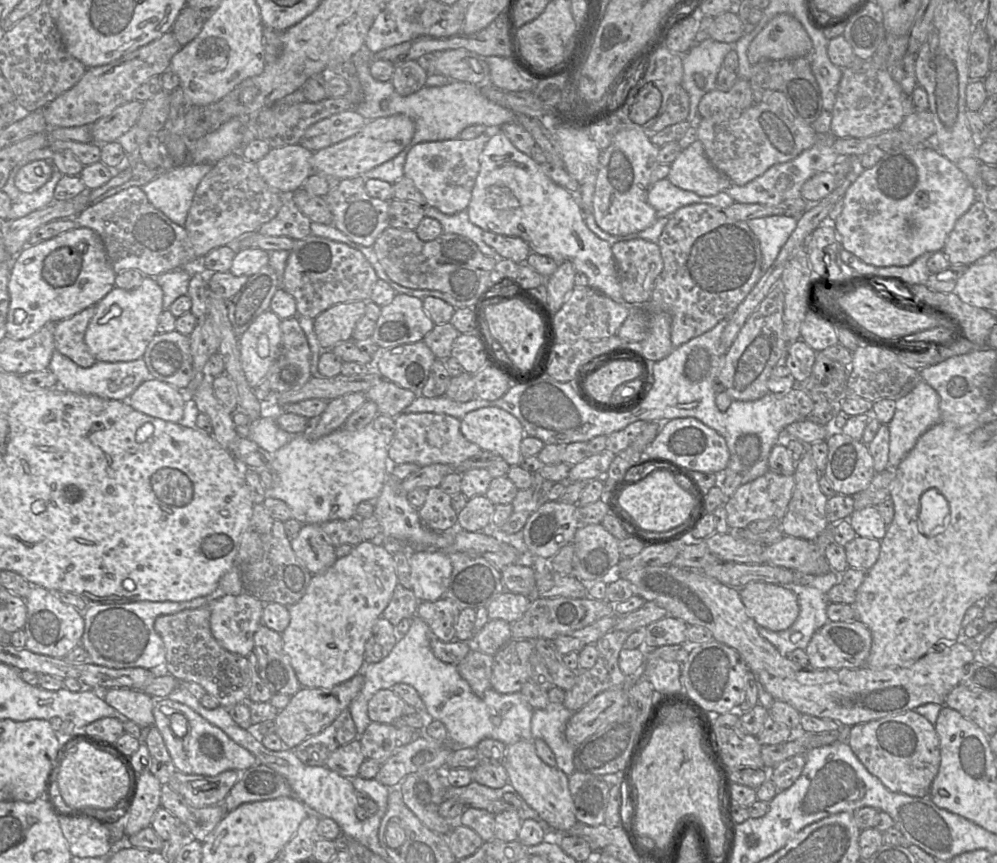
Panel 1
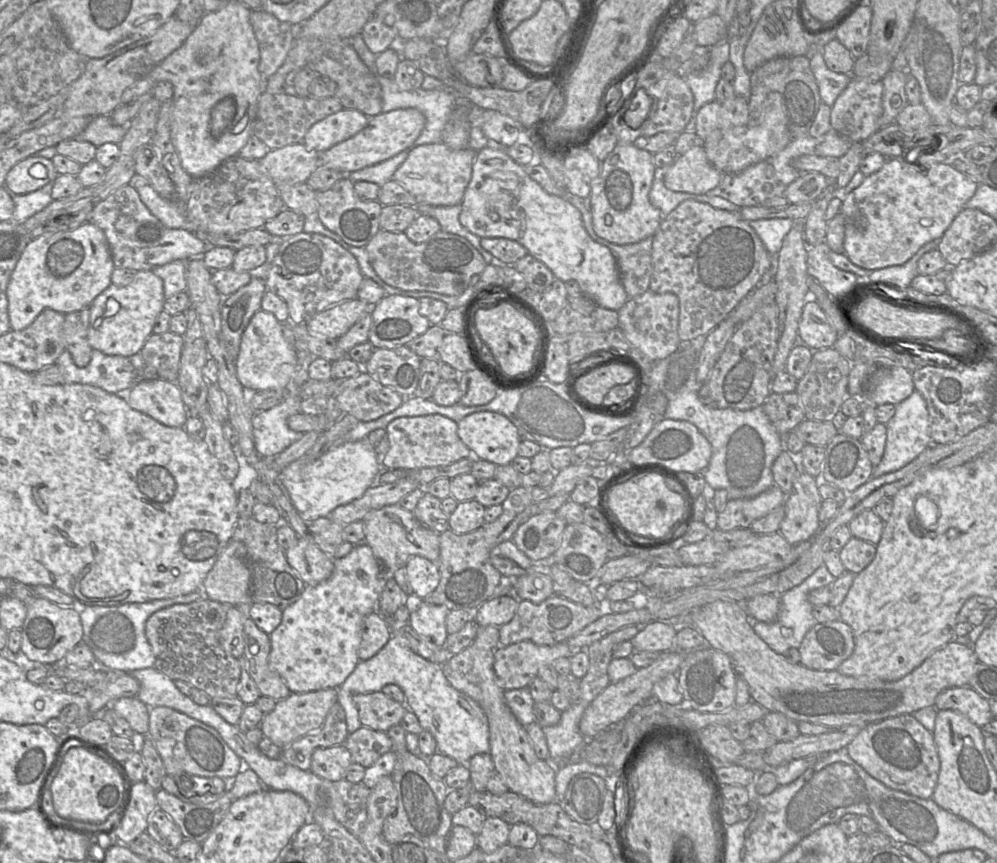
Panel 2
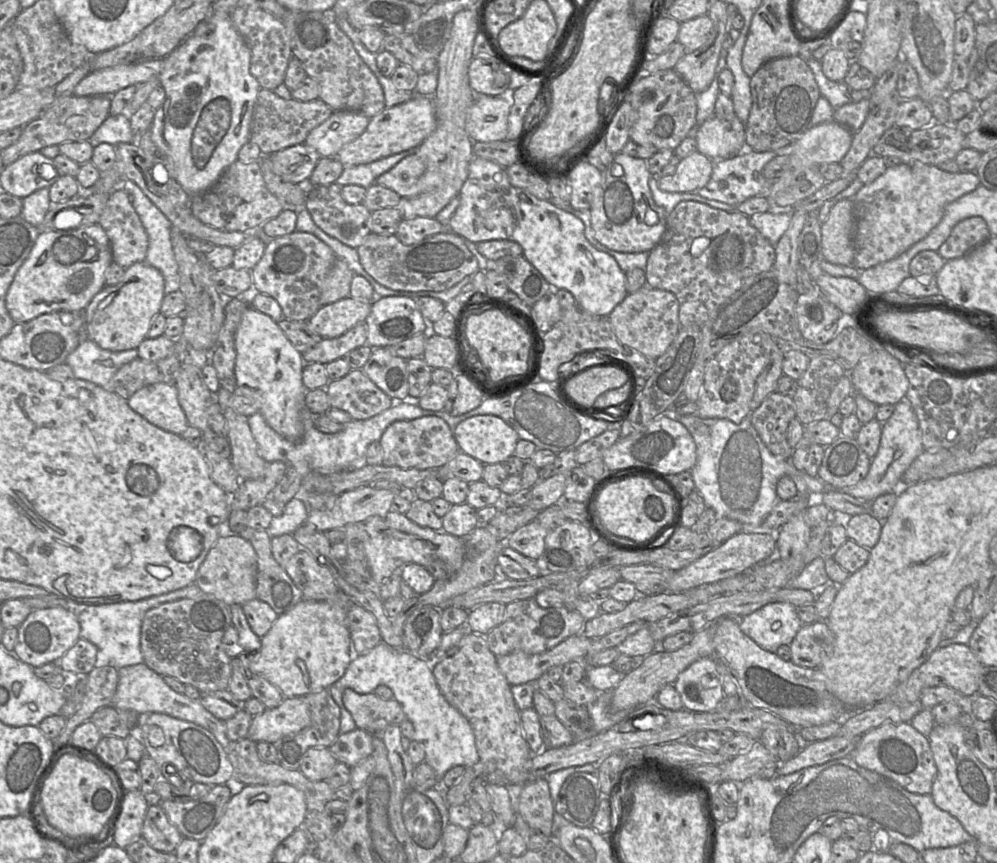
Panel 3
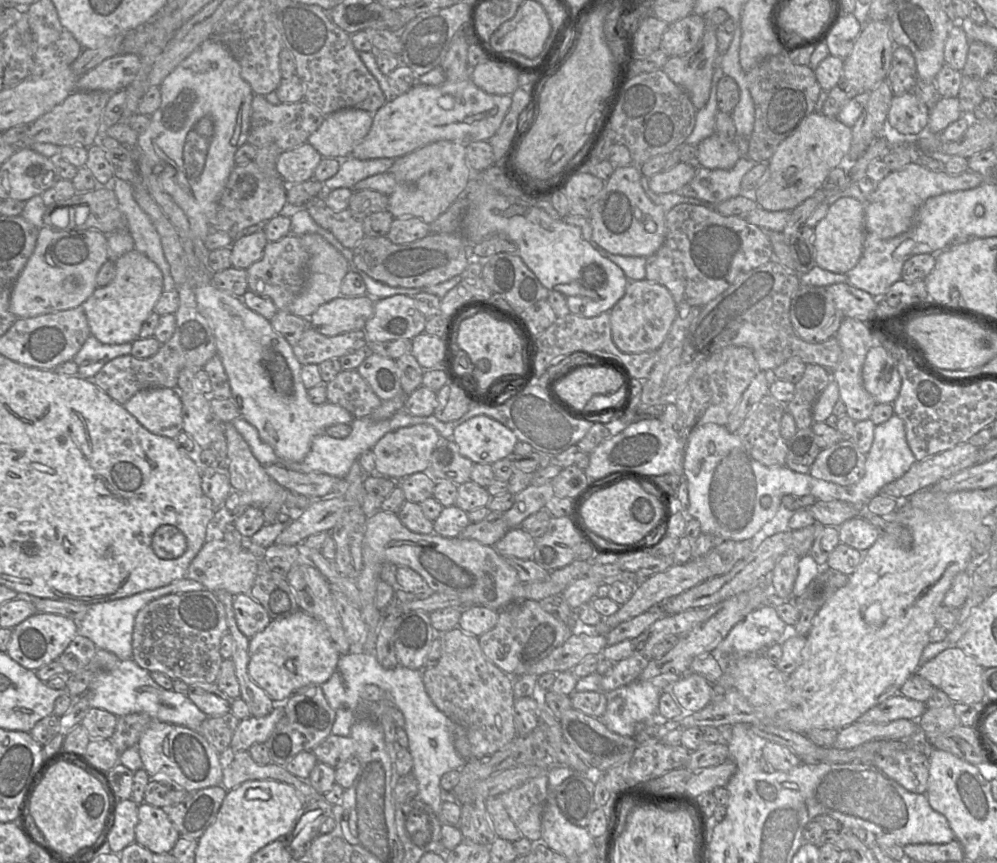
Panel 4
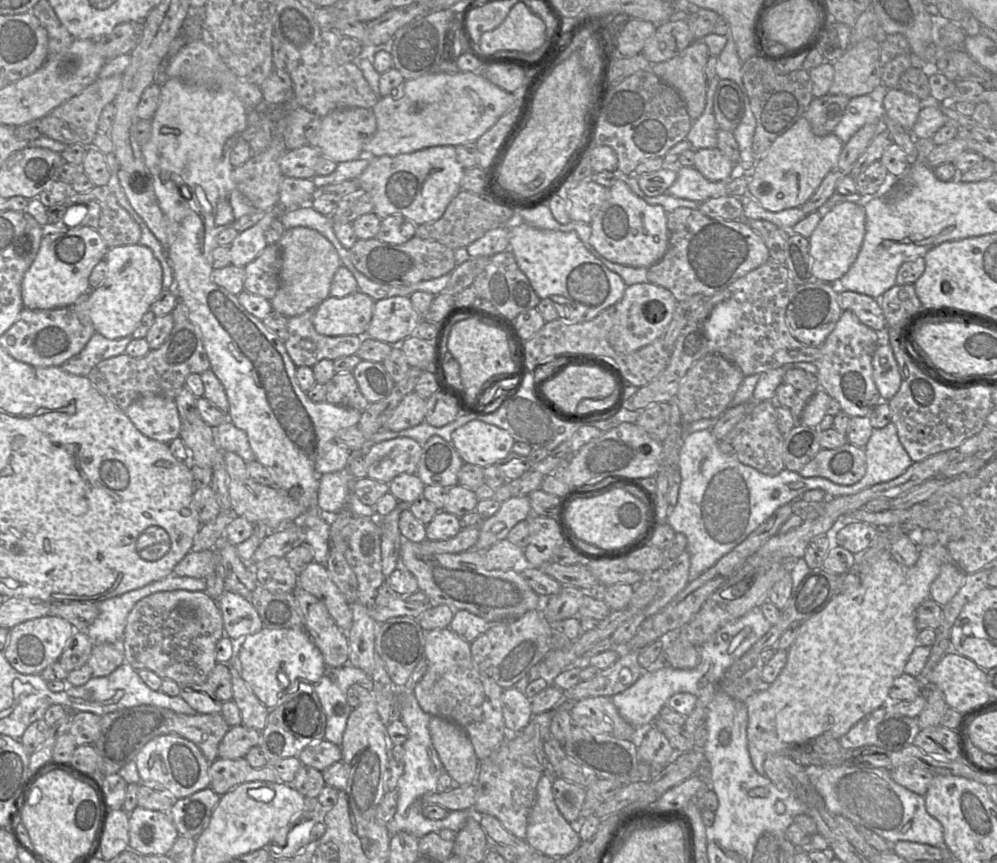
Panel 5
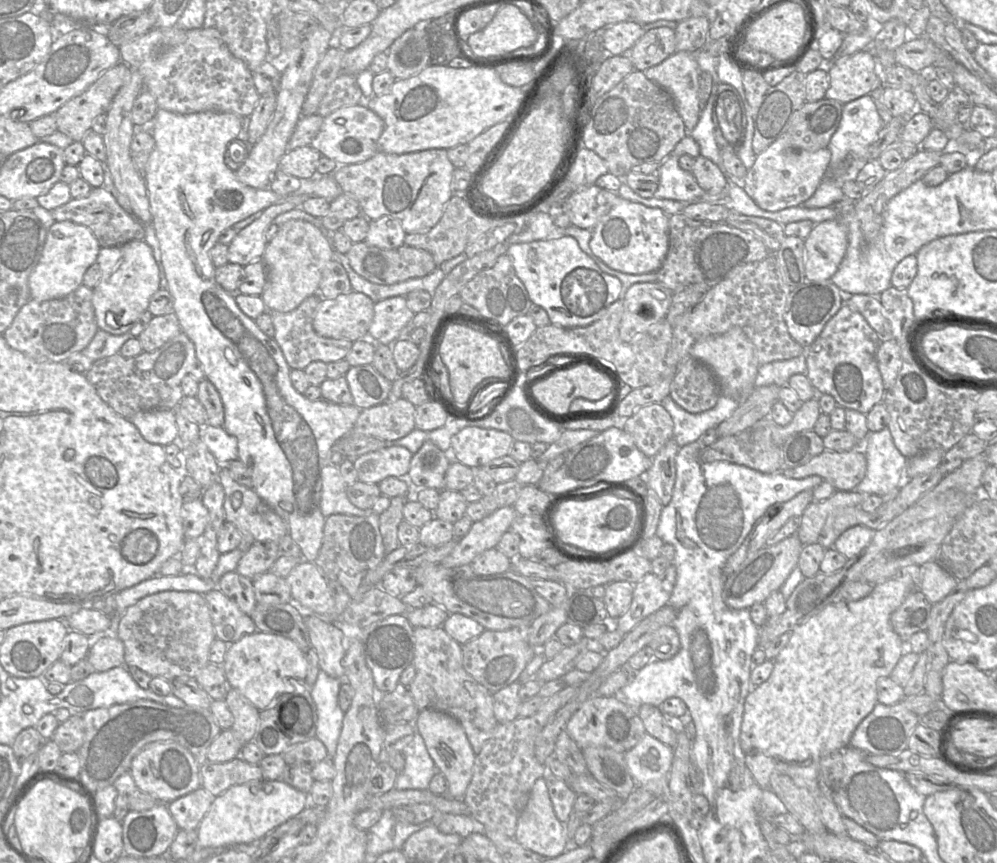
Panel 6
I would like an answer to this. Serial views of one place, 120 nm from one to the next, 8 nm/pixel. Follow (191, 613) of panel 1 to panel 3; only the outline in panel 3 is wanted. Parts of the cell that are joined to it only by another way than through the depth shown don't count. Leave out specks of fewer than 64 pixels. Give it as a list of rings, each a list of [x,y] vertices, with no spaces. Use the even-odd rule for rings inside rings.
[[[202,593],[149,609],[141,628],[144,663],[159,675],[173,676],[200,691],[228,690],[232,658],[223,649],[222,637],[232,625],[229,607],[213,595]]]

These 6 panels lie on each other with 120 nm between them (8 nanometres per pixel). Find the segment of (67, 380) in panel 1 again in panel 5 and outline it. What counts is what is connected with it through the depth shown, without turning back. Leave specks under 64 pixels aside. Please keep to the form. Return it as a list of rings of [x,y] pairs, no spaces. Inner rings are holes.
[[[95,332],[84,349],[75,357],[83,361],[89,373],[101,361],[125,353],[126,347],[133,339],[135,338],[132,335],[119,339],[107,339]]]

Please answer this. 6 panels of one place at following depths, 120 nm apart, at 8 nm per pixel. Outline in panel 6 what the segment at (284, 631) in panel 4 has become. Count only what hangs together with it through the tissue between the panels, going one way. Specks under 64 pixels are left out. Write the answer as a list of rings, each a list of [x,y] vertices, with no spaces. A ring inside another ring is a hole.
[[[256,631],[228,645],[222,664],[228,686],[238,690],[259,711],[267,709],[281,693],[290,689],[290,679],[304,683],[309,663],[291,639]]]

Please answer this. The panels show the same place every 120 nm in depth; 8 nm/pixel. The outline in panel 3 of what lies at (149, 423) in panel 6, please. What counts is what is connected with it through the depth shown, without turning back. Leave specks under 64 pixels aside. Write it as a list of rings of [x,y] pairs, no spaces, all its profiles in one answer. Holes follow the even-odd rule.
[[[174,383],[146,385],[127,401],[132,410],[163,430],[180,435],[189,425]]]

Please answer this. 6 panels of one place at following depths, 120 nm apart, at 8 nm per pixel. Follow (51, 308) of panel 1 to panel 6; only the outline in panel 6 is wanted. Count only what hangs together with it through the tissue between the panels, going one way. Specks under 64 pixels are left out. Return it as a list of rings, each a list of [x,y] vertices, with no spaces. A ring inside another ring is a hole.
[[[55,221],[47,230],[41,258],[28,279],[30,297],[46,301],[64,297],[83,284],[86,270],[97,261],[101,249],[92,231],[72,221]]]

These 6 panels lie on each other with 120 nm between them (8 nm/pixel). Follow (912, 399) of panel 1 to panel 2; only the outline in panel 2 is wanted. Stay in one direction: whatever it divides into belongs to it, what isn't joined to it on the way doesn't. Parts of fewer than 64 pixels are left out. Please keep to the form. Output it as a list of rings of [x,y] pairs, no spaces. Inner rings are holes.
[[[914,390],[910,396],[896,405],[894,416],[886,423],[887,438],[883,457],[877,466],[873,467],[872,477],[879,477],[883,474],[894,472],[906,466],[915,459],[932,442],[930,436],[929,414],[927,405],[922,395]]]

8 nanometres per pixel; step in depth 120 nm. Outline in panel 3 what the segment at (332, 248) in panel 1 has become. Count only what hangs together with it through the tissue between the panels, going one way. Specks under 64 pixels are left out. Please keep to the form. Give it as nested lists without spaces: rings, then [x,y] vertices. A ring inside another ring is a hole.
[[[294,231],[269,240],[264,255],[251,270],[253,292],[273,297],[281,306],[284,319],[308,321],[321,307],[321,284],[335,259],[333,250],[308,232]]]

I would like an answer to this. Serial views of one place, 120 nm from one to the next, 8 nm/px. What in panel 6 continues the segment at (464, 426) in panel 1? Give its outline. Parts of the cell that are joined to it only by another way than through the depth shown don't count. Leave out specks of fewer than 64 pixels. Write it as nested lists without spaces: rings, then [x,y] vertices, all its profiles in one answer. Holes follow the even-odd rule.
[[[465,427],[451,439],[450,455],[453,460],[471,469],[509,455],[513,437],[500,430]]]

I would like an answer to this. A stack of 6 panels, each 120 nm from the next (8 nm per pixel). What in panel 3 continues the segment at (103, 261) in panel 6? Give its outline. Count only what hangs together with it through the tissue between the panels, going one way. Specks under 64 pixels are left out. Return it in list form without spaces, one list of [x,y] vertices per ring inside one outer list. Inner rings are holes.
[[[146,262],[132,264],[125,269],[120,283],[105,285],[84,309],[87,338],[110,351],[137,348],[147,337],[152,320],[160,312],[164,296],[162,273]]]

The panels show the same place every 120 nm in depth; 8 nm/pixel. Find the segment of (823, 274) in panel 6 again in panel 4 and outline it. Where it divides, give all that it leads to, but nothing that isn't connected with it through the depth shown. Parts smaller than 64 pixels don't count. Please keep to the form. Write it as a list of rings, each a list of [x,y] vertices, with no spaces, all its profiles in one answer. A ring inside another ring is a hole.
[[[841,197],[828,207],[824,218],[814,228],[816,266],[837,274],[846,274],[860,260],[865,240],[863,203],[852,197]]]

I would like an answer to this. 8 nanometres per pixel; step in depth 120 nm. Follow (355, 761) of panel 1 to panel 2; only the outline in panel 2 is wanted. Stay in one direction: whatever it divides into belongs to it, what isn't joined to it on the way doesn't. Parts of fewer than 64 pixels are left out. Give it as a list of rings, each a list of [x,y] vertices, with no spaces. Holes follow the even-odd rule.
[[[344,745],[319,747],[312,753],[310,771],[331,782],[339,782],[345,779],[352,762],[351,754]]]

